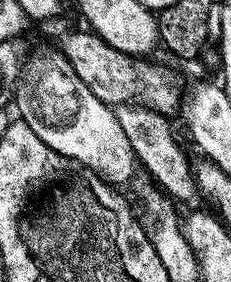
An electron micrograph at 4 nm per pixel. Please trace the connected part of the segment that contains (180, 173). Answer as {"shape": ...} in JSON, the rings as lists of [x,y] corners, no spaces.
{"shape":[[[118,104],[114,108],[118,124],[125,132],[129,145],[134,151],[136,162],[145,167],[145,172],[163,191],[164,189],[179,202],[196,206],[200,200],[200,193],[195,184],[192,166],[182,155],[183,151],[177,143],[166,116],[147,107],[133,106],[131,104]]]}

